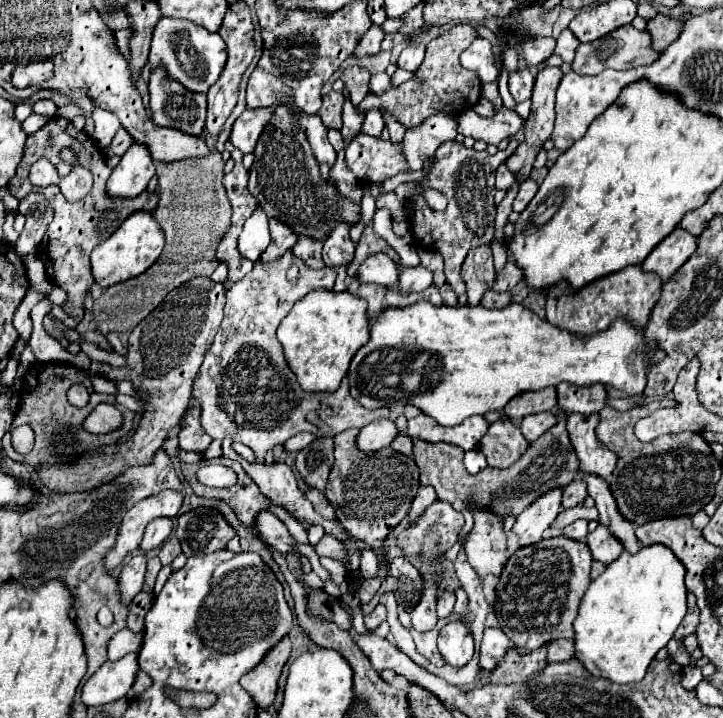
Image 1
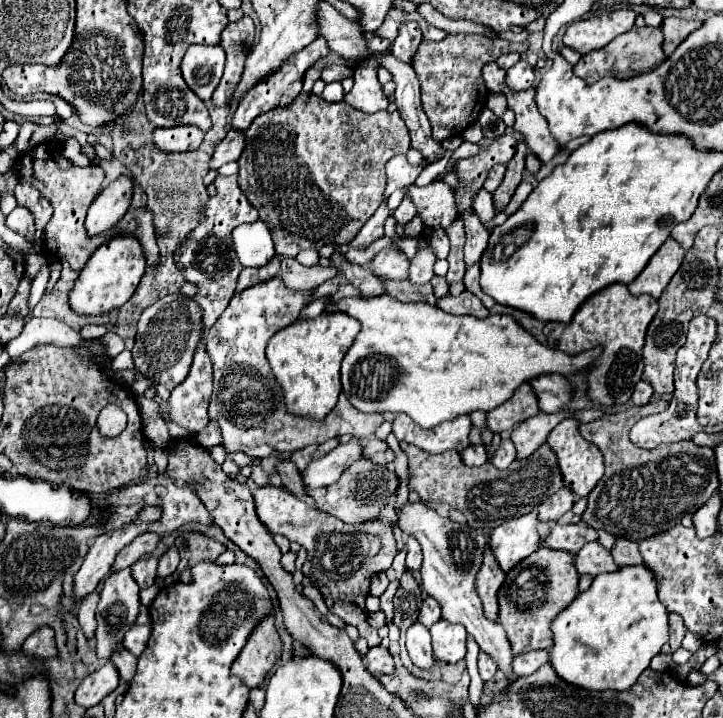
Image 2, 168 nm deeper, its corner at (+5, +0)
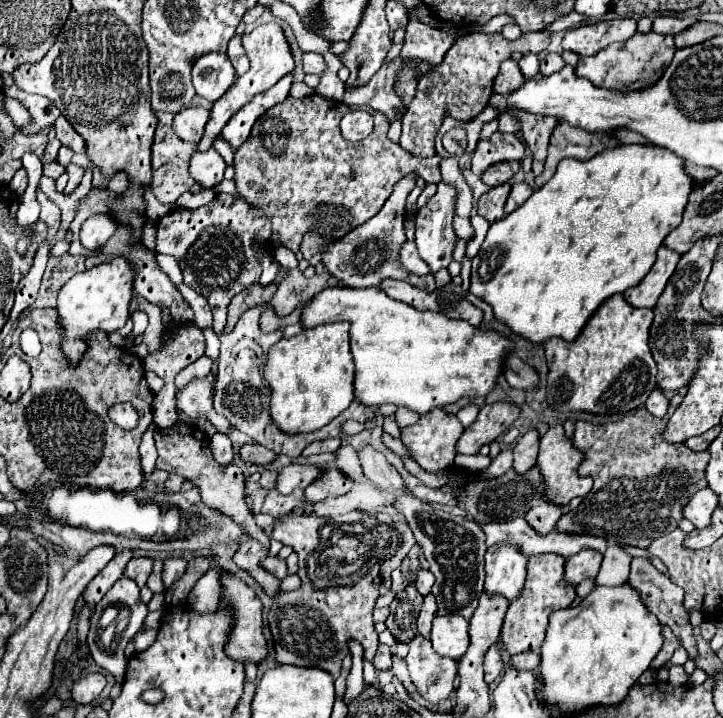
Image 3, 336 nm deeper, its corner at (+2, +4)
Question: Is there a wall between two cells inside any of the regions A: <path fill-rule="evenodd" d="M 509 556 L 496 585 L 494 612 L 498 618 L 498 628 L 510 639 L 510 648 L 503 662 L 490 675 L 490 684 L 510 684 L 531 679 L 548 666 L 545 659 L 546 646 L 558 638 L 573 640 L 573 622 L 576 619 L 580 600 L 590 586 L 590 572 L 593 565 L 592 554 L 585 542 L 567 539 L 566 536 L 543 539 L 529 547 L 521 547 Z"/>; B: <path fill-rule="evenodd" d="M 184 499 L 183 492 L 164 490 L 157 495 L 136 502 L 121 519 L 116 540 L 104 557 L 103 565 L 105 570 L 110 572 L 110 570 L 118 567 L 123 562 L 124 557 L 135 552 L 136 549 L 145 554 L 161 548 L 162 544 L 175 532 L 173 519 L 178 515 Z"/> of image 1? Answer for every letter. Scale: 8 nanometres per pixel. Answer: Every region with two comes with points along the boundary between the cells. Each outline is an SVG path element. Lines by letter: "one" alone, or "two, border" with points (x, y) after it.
A: two, border (510, 646), (513, 646), (522, 654), (542, 645), (545, 647)
B: two, border (172, 519), (169, 517), (154, 518), (145, 527), (138, 548)

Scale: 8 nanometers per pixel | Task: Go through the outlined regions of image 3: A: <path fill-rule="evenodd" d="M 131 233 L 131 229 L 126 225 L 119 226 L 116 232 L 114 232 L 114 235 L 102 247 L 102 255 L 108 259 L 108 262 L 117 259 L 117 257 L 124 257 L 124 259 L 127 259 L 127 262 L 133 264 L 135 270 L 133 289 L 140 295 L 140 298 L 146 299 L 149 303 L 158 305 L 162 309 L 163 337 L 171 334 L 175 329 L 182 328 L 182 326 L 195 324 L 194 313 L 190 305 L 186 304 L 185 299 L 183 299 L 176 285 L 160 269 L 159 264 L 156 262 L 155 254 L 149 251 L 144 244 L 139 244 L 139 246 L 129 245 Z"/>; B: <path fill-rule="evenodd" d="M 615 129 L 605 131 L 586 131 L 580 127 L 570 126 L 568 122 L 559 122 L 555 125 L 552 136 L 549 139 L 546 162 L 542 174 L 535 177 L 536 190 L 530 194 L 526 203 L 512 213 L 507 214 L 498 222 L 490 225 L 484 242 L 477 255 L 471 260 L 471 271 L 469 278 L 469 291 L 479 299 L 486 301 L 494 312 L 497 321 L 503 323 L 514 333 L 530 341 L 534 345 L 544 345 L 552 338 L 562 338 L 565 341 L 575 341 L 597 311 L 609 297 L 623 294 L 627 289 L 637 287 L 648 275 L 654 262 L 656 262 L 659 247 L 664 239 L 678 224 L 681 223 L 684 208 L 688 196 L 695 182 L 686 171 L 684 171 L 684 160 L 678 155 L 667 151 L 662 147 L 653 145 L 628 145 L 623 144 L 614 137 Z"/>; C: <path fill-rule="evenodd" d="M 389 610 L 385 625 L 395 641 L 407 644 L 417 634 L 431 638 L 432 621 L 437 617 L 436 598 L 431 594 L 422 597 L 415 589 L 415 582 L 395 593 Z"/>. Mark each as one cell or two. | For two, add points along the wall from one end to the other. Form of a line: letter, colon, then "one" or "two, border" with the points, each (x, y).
A: one
B: two, border (621, 143), (606, 148), (586, 160), (564, 158), (552, 176), (537, 188)
C: two, border (424, 597), (417, 614), (416, 629), (418, 633)

